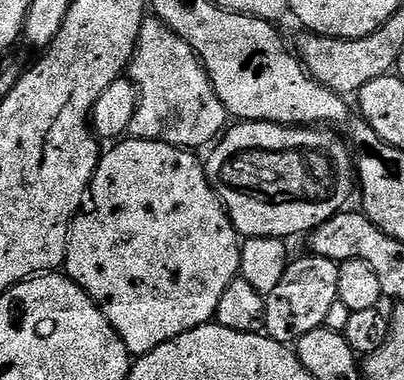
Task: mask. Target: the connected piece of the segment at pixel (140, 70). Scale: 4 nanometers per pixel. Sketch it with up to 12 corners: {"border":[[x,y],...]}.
{"border":[[144,19],[131,137],[196,152],[229,125],[204,63]]}

